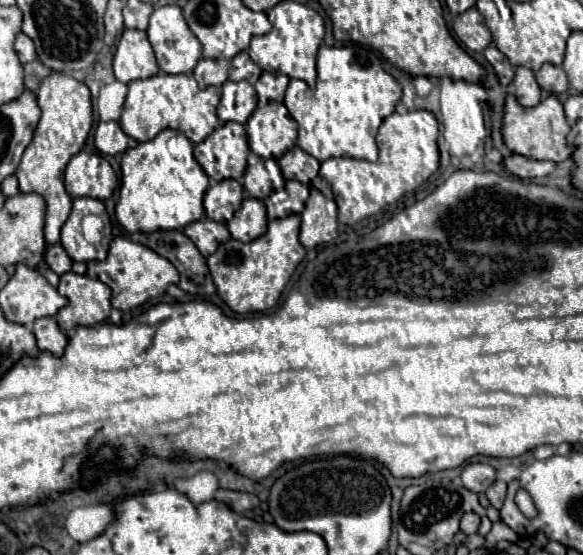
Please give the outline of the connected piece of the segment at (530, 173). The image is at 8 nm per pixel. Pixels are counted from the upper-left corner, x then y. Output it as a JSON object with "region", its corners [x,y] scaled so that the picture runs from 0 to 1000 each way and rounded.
{"region":[[[870,283],[863,290],[863,301],[873,315],[883,315],[890,323],[918,323],[918,319],[935,319],[952,305],[952,294],[945,290],[911,290],[904,283]]]}

